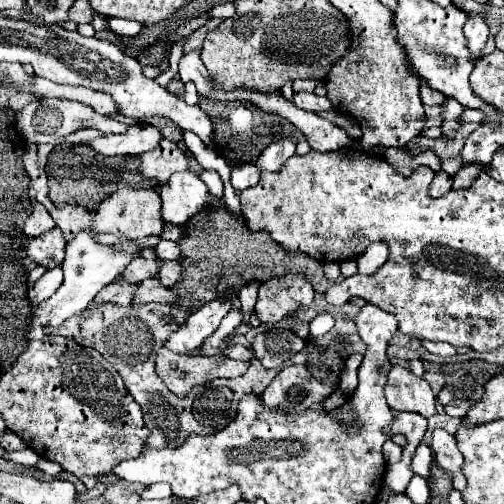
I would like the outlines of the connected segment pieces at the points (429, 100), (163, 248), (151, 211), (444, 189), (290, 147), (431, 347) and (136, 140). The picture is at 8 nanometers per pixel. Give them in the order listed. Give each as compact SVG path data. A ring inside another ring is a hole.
M421 81L421 101L423 101L423 103L427 103L427 105L441 105L443 99L445 99L443 93L429 89L427 81Z
M161 241L159 245L155 245L155 251L157 251L157 257L161 261L174 261L180 257L180 249L177 243L173 241Z
M123 187L111 197L107 197L97 211L91 215L91 237L95 235L115 235L115 237L129 237L129 239L142 239L144 237L159 235L163 231L163 219L161 217L161 197L155 189L133 189Z
M443 169L437 171L435 177L433 177L433 183L429 187L429 195L431 197L441 197L441 195L449 193L451 191L451 183L453 183L453 179Z
M277 141L271 143L269 147L263 149L263 153L259 155L259 159L253 163L261 173L263 171L279 171L287 159L291 159L295 155L295 143L291 141Z
M423 341L421 345L423 345L427 351L435 353L435 355L443 355L443 357L455 355L455 353L457 353L457 349L455 349L453 345L447 345L447 343L431 343L431 341Z
M137 123L123 135L101 135L97 139L91 139L89 147L103 155L139 155L157 147L159 141L161 135L153 125Z

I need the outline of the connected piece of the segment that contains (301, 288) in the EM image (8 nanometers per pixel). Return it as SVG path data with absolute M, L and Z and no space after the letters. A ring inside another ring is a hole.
M289 273L287 277L273 277L259 287L255 313L263 323L277 323L289 313L309 307L313 289L303 273Z

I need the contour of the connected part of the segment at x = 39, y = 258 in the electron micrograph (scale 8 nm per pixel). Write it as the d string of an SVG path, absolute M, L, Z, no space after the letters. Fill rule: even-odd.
M49 229L47 233L39 235L39 237L31 237L29 243L25 245L25 253L29 259L33 259L37 265L43 265L47 269L53 269L57 265L63 263L63 255L65 255L65 239L57 229Z

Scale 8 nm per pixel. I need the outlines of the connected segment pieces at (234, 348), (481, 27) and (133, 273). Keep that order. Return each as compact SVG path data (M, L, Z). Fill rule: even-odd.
M227 345L225 355L231 357L231 359L239 359L239 361L249 361L249 359L251 359L249 349L243 347L243 345Z
M469 15L465 27L465 41L467 41L467 49L471 53L471 61L477 61L481 57L481 51L489 39L489 29L485 25L485 19L481 15Z
M139 257L135 261L131 261L131 265L127 265L127 269L123 271L121 277L125 277L129 283L139 283L151 277L159 275L159 259L145 259Z

